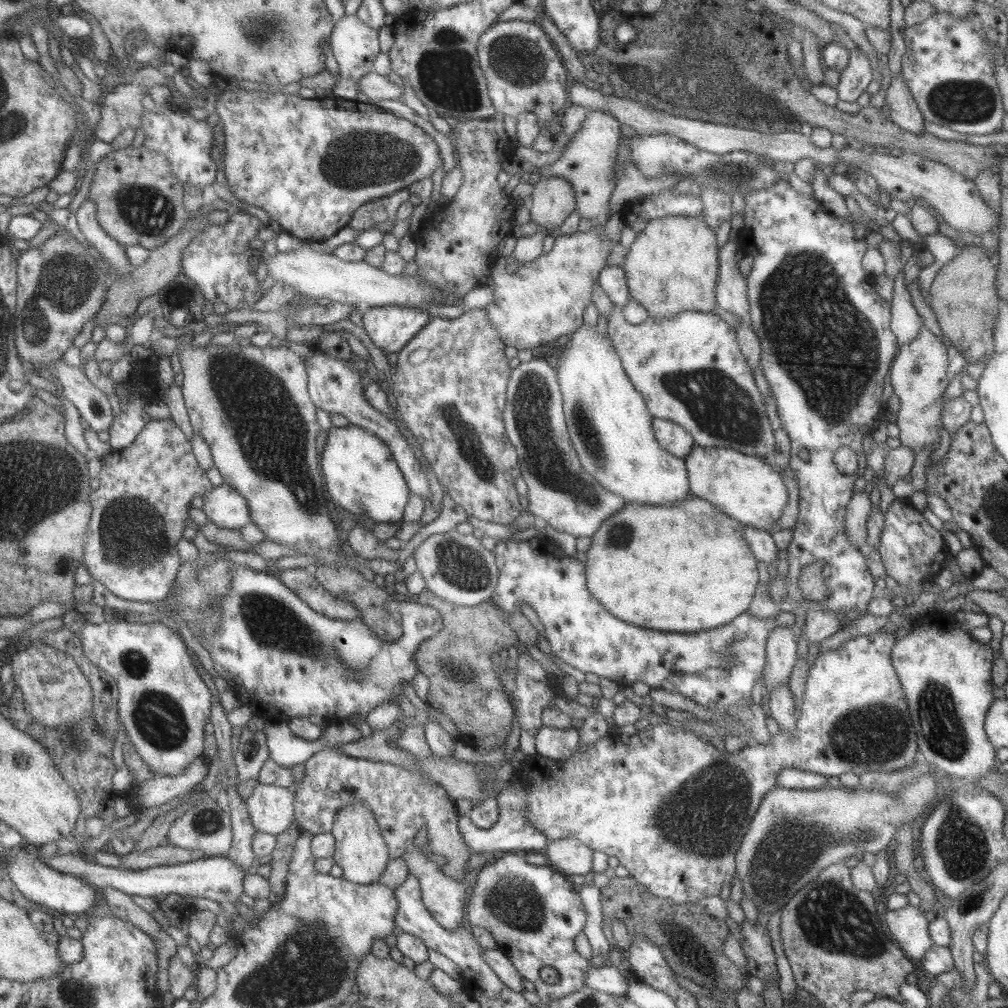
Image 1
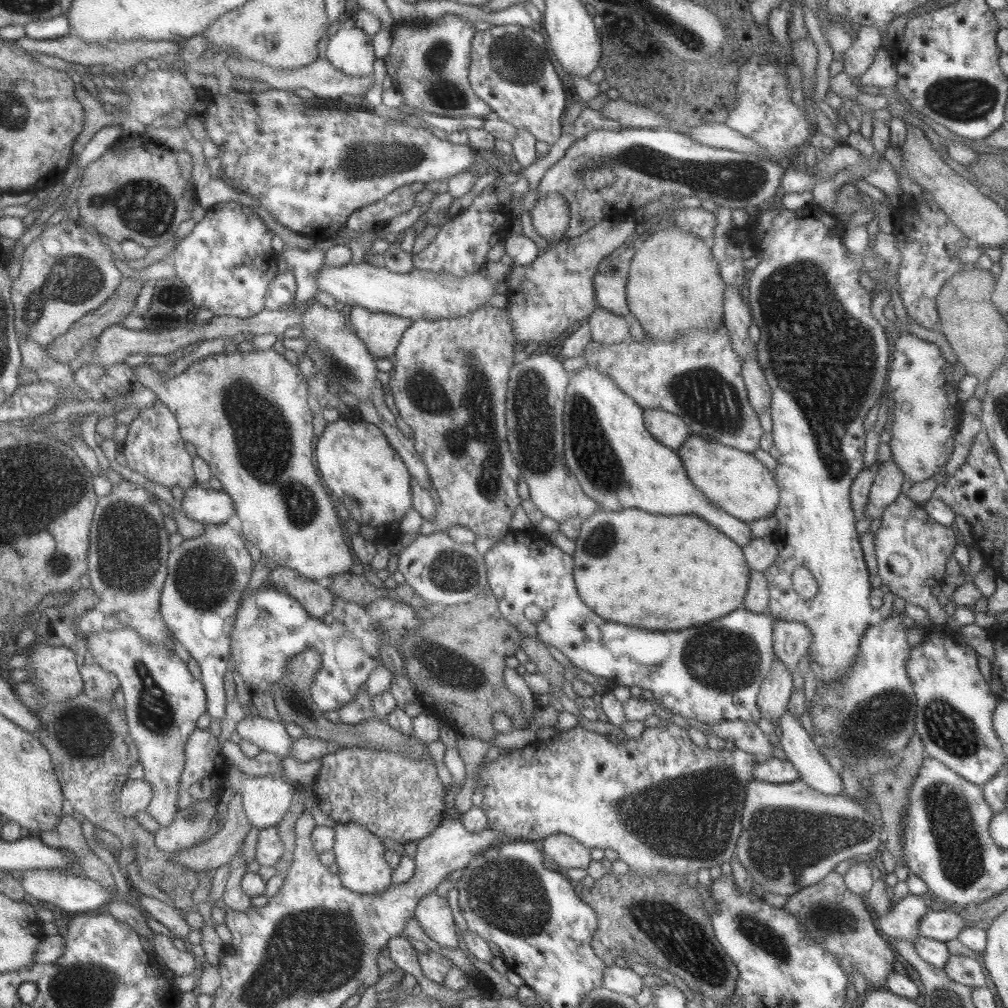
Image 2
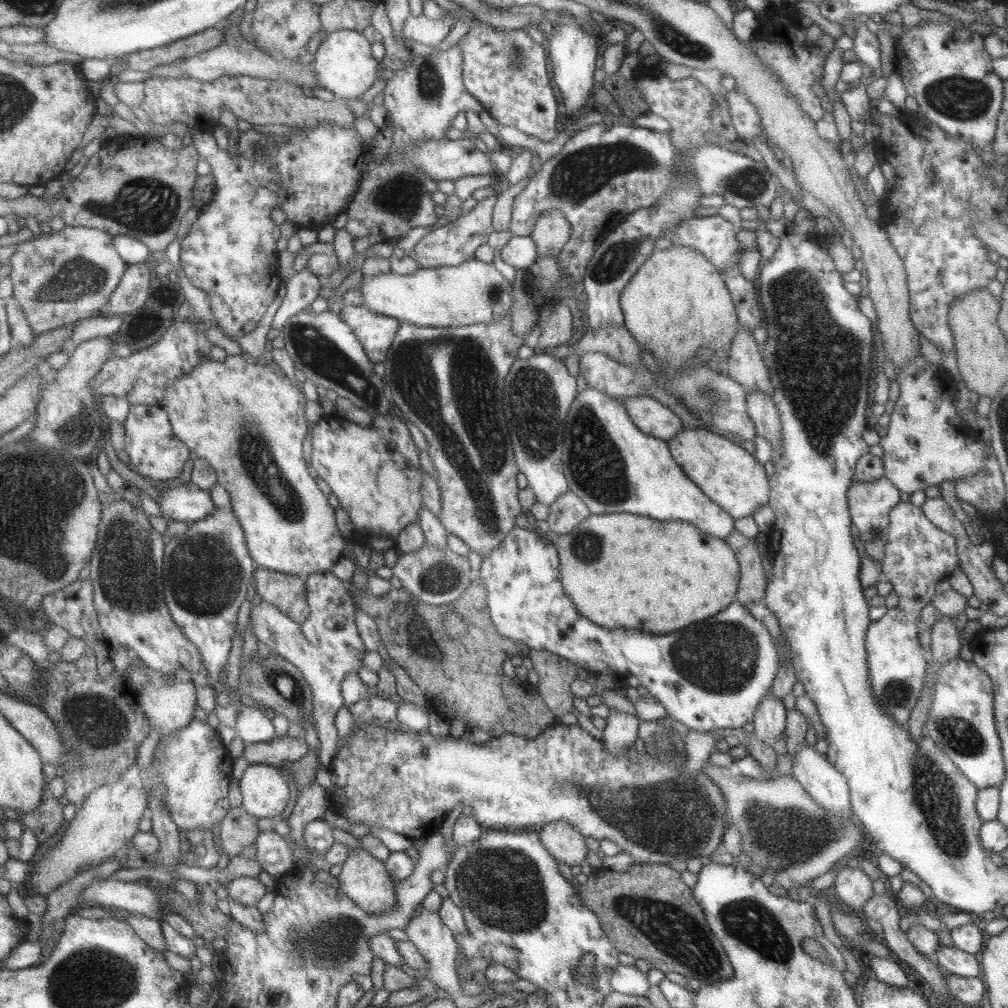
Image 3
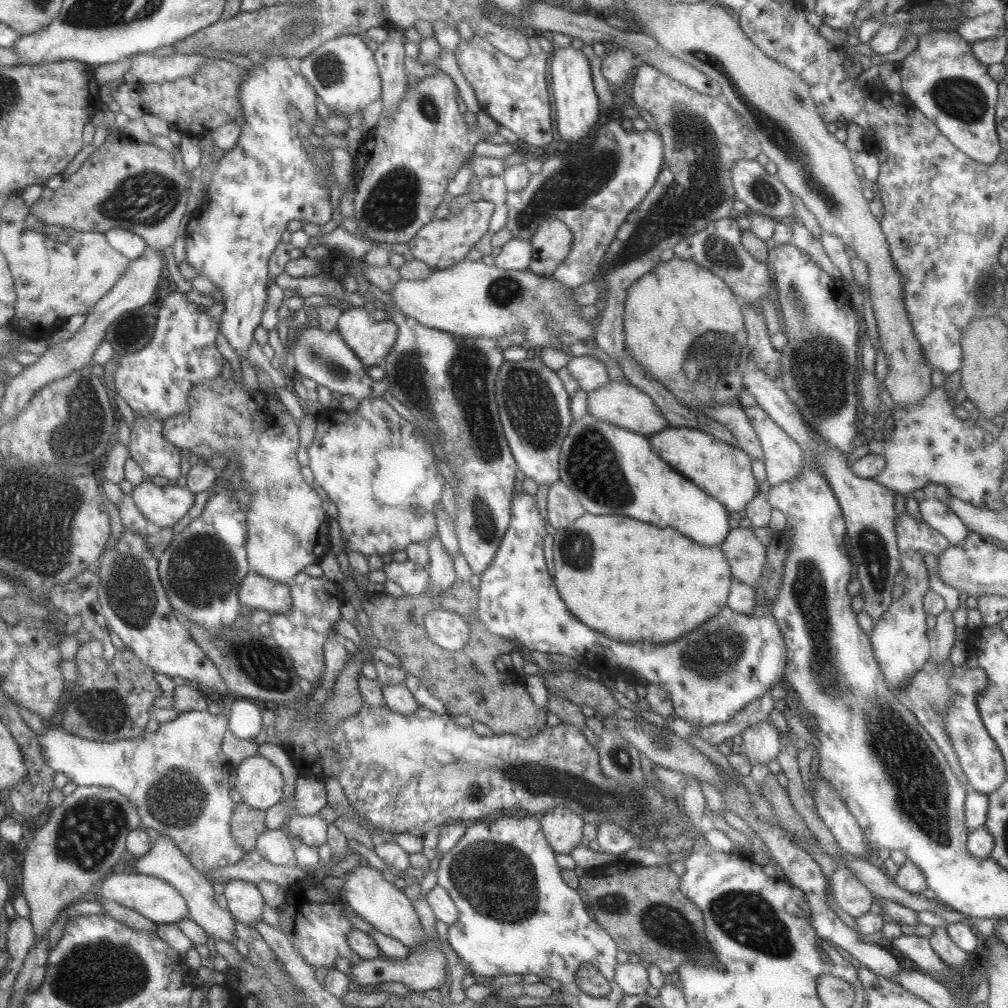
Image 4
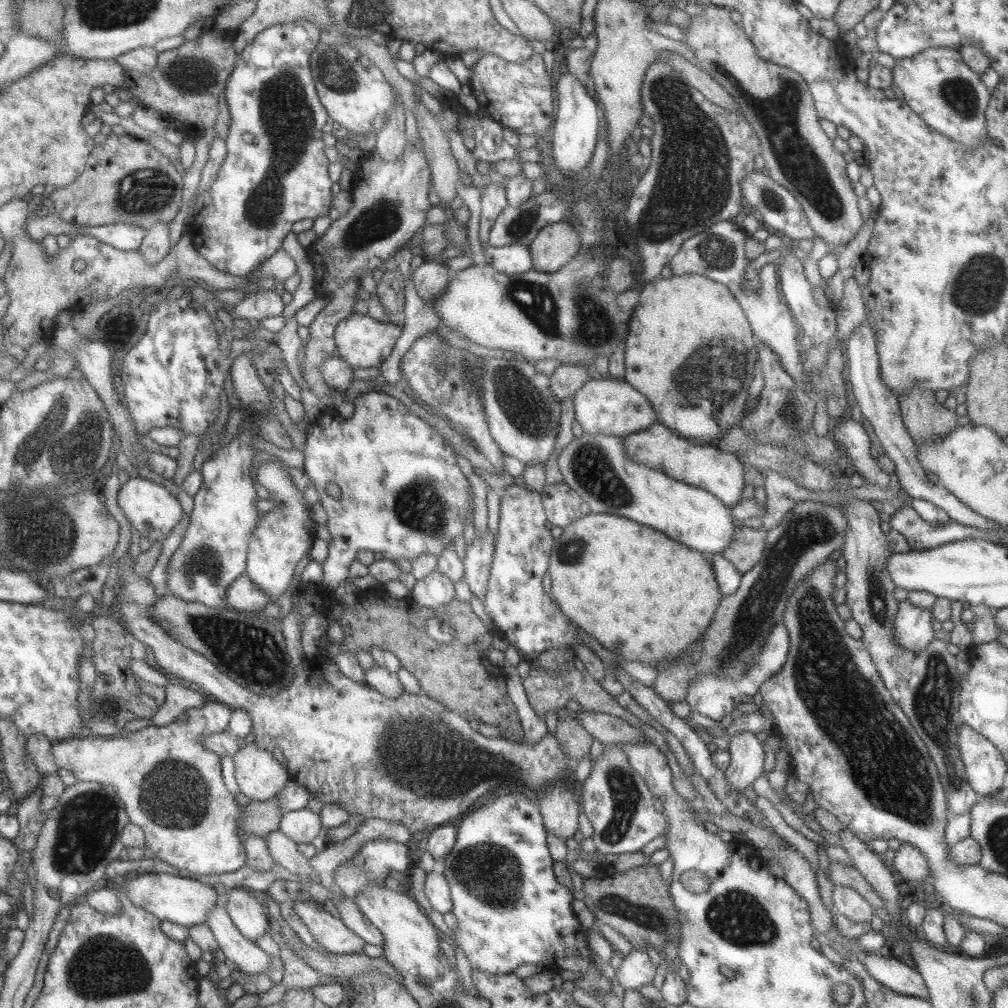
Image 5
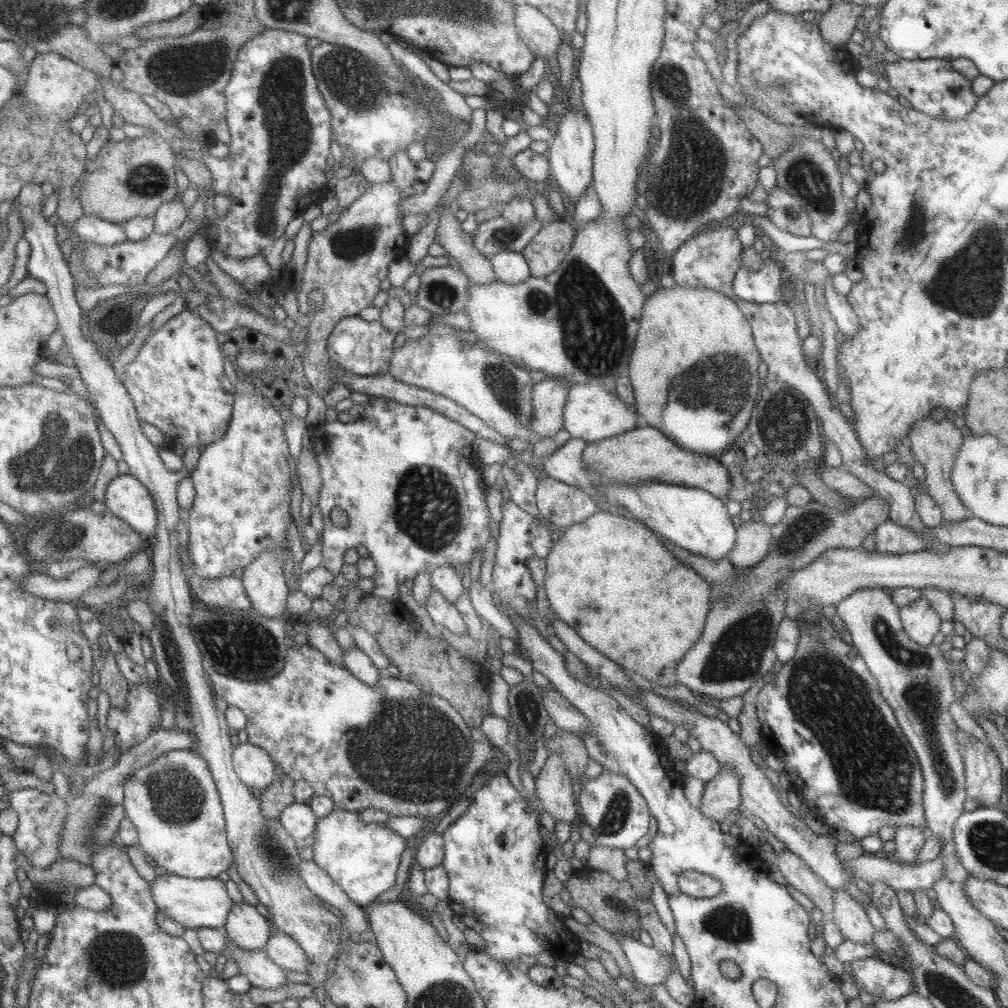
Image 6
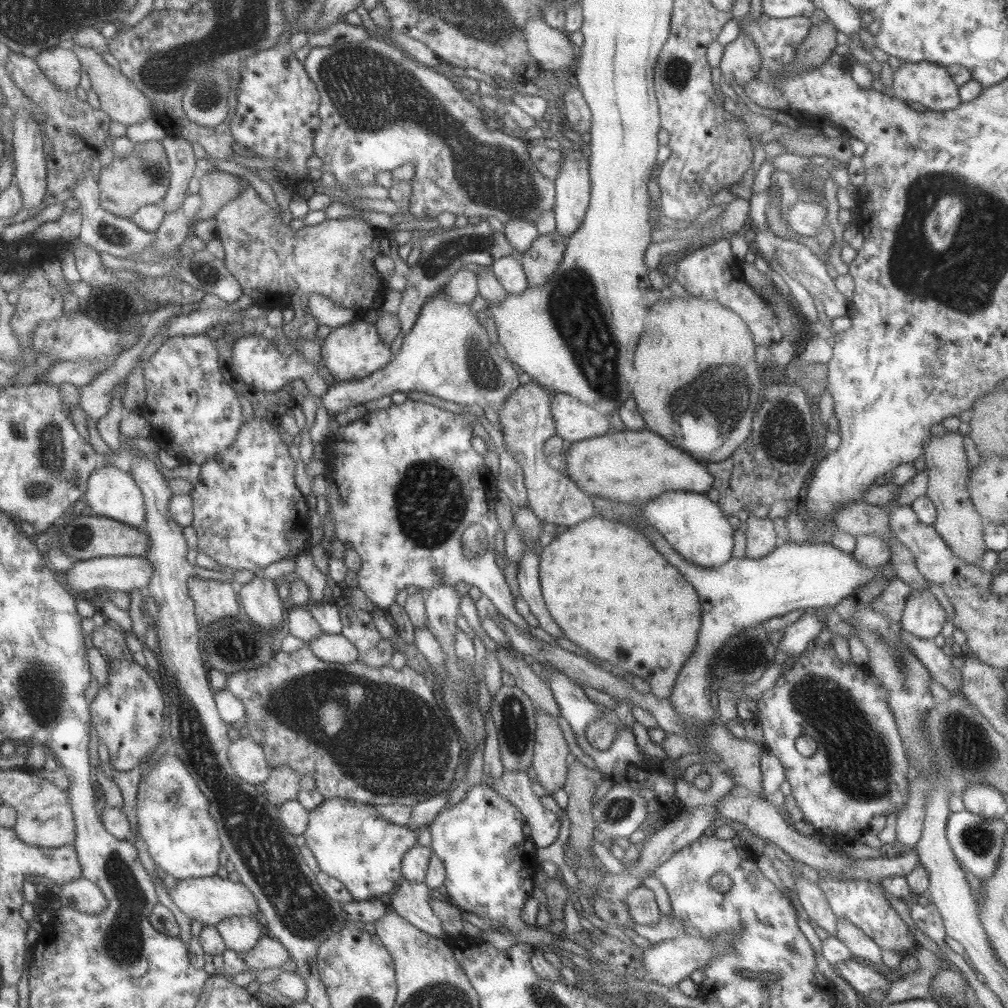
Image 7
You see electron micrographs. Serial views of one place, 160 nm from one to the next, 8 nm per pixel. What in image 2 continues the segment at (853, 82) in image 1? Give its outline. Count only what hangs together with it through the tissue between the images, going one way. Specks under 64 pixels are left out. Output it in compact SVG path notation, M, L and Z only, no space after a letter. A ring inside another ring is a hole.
M860 25L855 40L842 52L843 71L852 79L858 79L871 66L881 42L881 35L877 29Z

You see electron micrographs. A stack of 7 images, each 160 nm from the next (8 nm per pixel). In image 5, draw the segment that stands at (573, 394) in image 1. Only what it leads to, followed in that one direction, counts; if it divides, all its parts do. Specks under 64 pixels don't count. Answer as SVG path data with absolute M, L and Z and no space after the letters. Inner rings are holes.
M584 432L561 449L557 464L563 482L587 503L591 513L628 518L705 554L721 553L731 542L736 522L730 507L706 490L633 462L622 450L622 437Z

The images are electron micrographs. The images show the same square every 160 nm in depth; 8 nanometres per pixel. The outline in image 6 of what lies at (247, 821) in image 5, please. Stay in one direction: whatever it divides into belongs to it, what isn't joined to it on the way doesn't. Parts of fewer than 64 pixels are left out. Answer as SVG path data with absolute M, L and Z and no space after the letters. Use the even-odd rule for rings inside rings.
M275 775L260 793L262 815L269 820L277 819L279 812L294 800L294 780L287 775Z

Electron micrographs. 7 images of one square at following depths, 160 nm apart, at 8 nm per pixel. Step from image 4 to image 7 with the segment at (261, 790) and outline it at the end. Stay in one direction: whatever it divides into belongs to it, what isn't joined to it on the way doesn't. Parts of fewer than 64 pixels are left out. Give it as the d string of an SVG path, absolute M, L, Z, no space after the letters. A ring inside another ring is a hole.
M240 737L229 744L227 757L234 773L247 784L261 784L270 776L263 750L251 738Z

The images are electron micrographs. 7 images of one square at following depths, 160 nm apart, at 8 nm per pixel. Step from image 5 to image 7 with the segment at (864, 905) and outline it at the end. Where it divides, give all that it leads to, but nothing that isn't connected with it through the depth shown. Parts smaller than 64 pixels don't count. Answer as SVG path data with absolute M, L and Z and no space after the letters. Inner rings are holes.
M838 920L836 924L836 938L849 950L853 960L858 960L867 965L881 964L881 949L869 938L845 920Z

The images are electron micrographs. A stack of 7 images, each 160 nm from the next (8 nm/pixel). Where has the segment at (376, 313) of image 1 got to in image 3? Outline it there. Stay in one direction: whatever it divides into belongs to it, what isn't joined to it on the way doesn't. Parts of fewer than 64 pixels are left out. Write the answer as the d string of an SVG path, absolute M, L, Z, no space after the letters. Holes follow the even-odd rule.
M344 304L338 315L357 337L367 358L373 363L383 364L401 322L389 316L371 313L362 305Z

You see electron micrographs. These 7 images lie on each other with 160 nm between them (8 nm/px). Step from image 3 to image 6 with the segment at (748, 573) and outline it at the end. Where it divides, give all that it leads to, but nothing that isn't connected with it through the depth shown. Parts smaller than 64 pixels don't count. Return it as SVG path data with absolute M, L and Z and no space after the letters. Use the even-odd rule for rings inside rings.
M755 518L742 523L736 529L736 541L727 559L735 567L756 565L770 547L771 529L768 524Z

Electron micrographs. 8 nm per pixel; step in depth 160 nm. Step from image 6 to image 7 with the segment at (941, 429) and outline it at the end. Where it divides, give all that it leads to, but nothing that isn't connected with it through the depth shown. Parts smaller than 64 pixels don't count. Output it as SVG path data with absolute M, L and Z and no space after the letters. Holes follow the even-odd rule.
M951 431L941 437L930 435L922 454L928 474L926 495L936 508L936 519L932 525L939 538L945 542L957 558L970 565L976 564L986 551L982 533L984 522L977 509L972 505L968 493L969 471L962 436L959 432Z

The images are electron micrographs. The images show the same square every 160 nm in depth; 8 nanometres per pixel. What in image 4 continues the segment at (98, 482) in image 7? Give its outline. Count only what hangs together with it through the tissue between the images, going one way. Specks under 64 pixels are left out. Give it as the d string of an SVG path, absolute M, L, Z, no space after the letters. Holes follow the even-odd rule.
M141 481L130 492L135 508L148 520L151 529L169 528L191 508L193 494L189 488L170 483L157 486Z

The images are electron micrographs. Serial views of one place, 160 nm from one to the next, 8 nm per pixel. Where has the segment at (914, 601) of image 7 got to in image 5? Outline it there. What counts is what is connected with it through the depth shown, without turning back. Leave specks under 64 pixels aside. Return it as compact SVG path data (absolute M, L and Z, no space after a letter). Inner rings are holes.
M907 600L898 602L893 619L893 638L895 642L911 652L921 652L928 648L933 639L930 610L923 610Z

